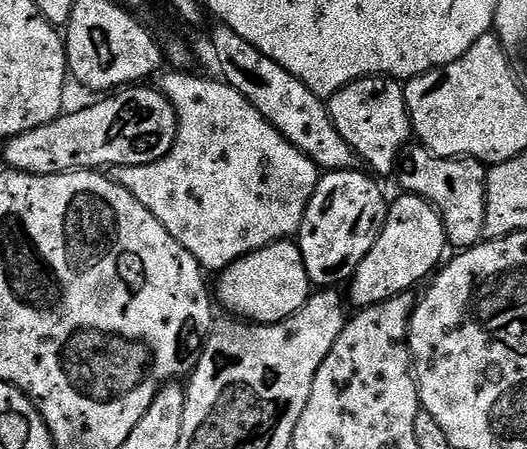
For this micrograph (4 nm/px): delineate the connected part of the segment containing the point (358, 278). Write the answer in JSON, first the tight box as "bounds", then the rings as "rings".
{"bounds":[347,193,448,309],"rings":[[[404,193],[396,202],[393,200],[389,204],[384,226],[374,243],[374,247],[370,247],[366,259],[362,259],[362,263],[358,263],[358,267],[352,272],[350,284],[347,286],[347,288],[349,287],[347,296],[350,301],[350,296],[352,296],[352,301],[356,307],[369,309],[371,305],[377,305],[386,299],[397,297],[399,293],[415,290],[415,285],[423,277],[425,279],[431,278],[437,272],[438,266],[445,260],[444,249],[447,250],[448,248],[448,236],[436,208],[426,199],[416,197],[412,193]]]}

